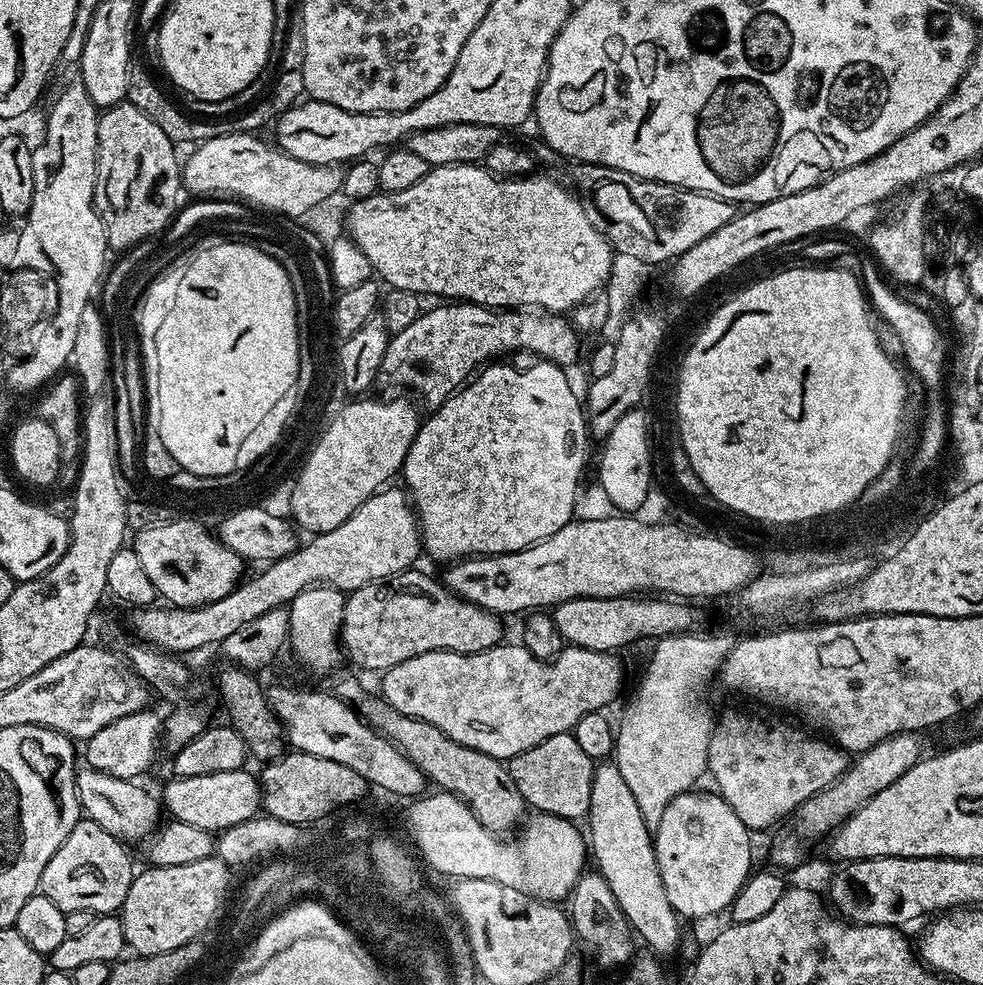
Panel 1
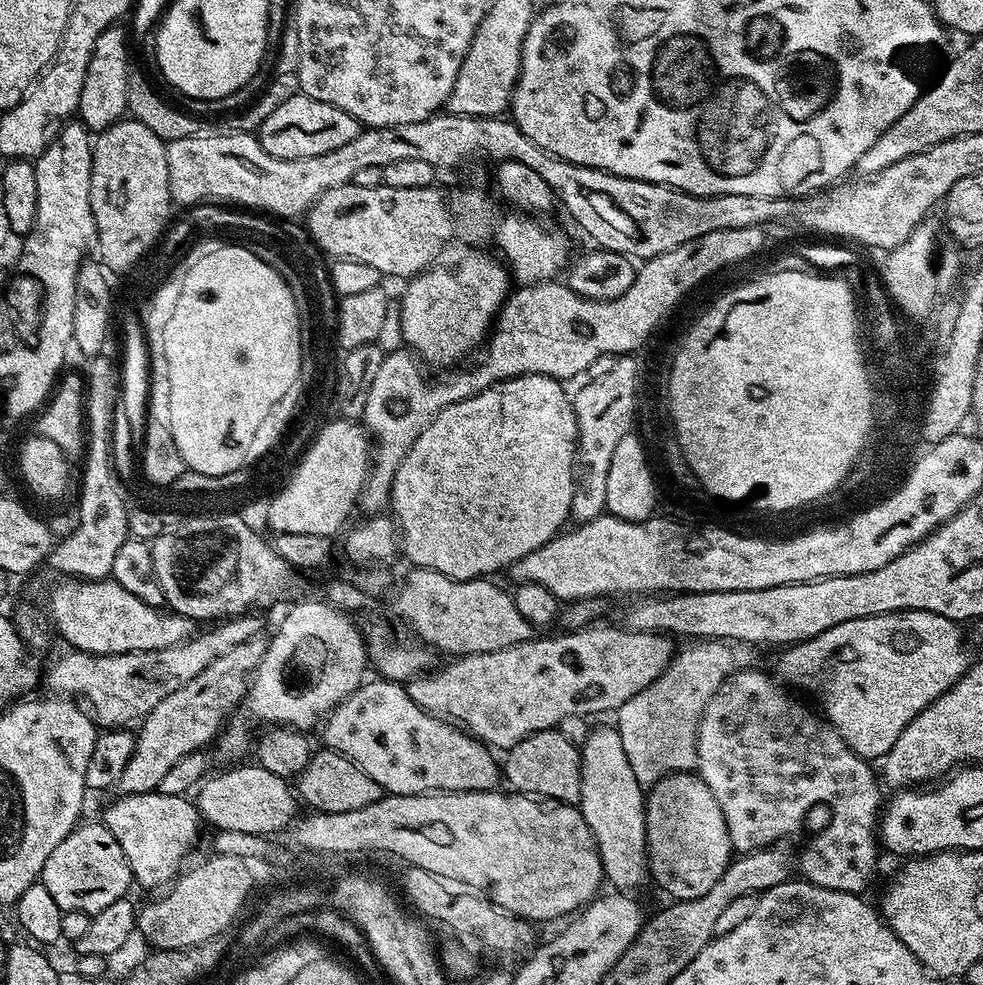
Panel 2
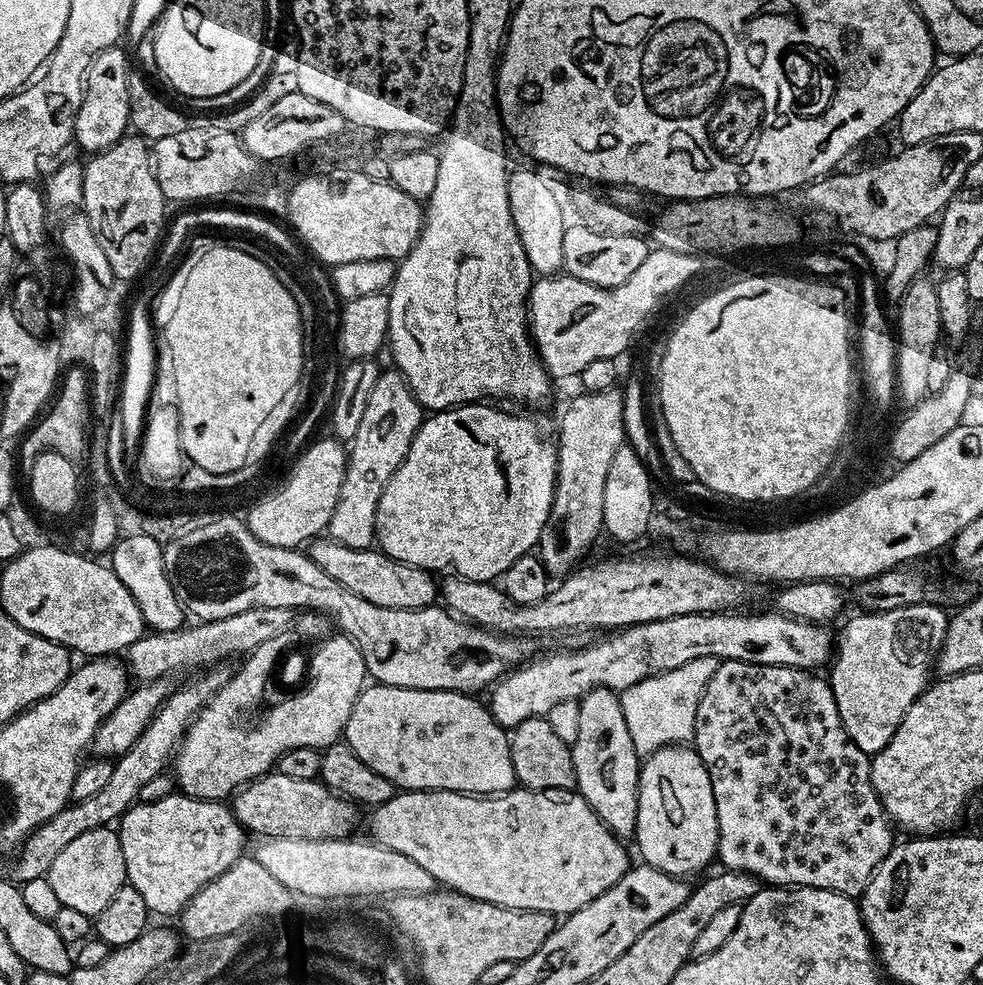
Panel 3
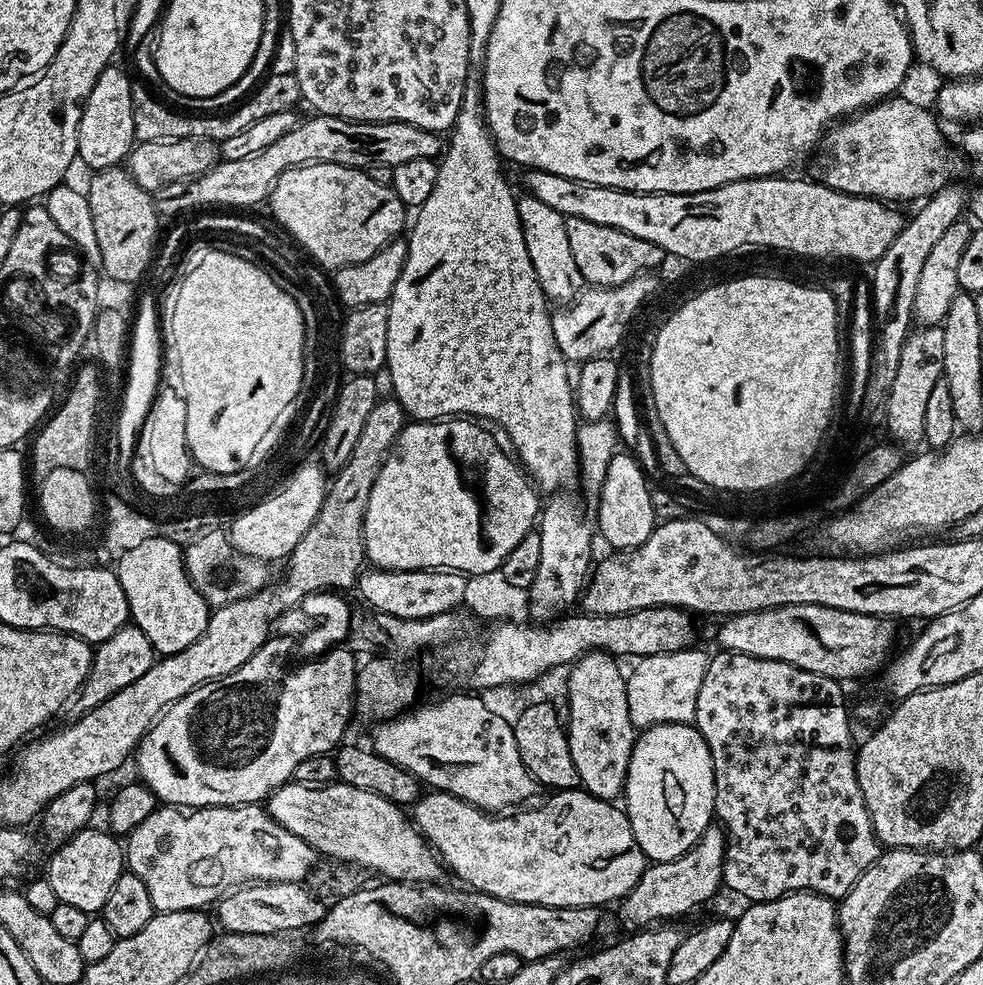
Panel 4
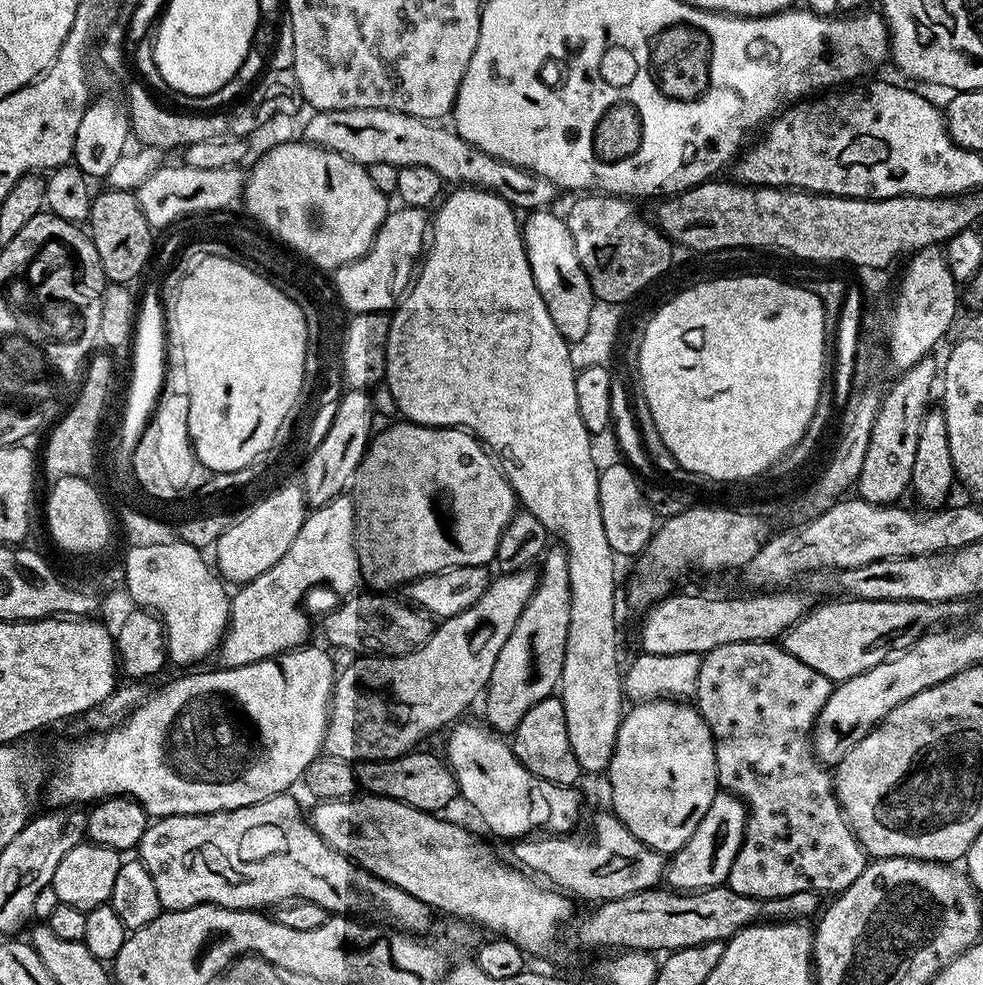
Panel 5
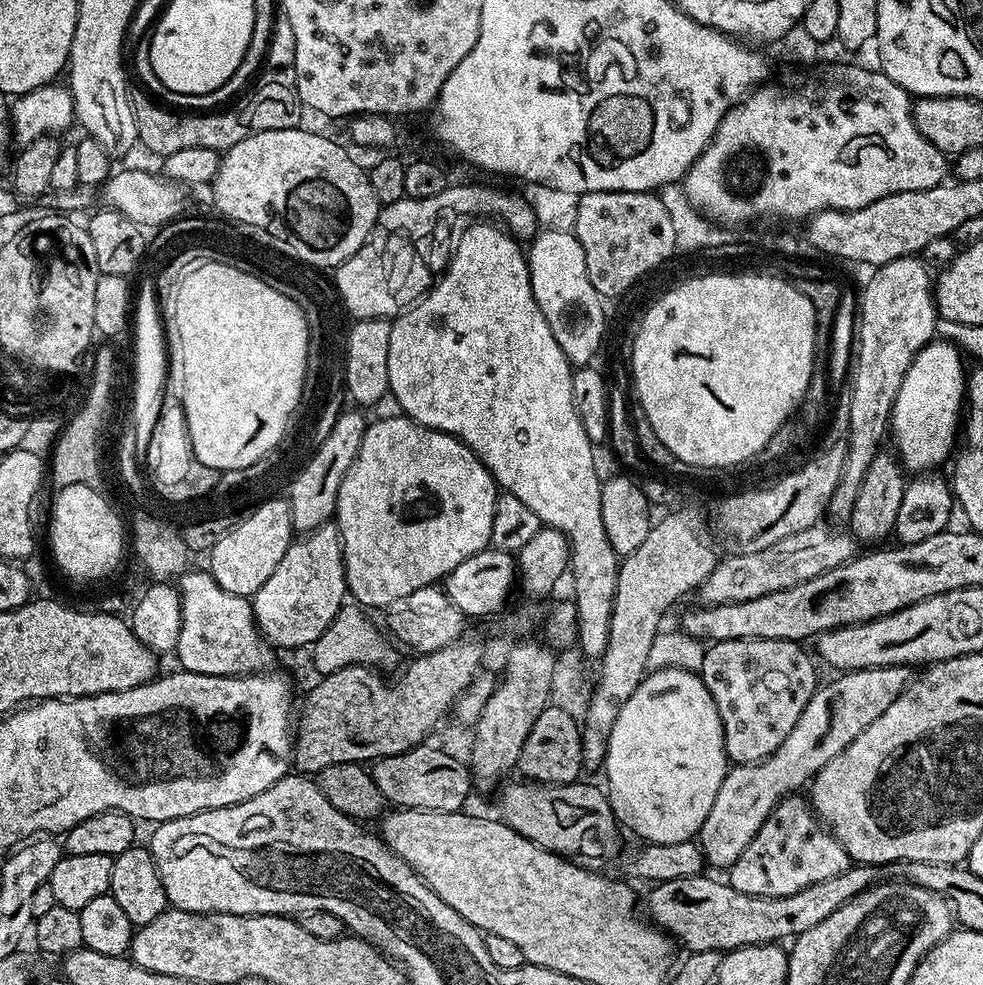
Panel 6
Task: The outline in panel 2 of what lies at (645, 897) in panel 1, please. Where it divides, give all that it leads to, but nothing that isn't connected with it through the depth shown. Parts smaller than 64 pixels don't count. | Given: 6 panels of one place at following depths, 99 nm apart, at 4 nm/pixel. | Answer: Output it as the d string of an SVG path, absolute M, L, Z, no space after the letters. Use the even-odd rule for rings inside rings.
M615 727L596 728L580 748L580 773L582 774L582 790L578 805L582 818L586 818L586 826L590 826L590 834L596 843L600 855L604 879L616 890L636 890L650 880L648 863L648 831L646 830L646 792L634 778L634 770L630 770L630 762L626 760L626 749L622 746L622 738Z

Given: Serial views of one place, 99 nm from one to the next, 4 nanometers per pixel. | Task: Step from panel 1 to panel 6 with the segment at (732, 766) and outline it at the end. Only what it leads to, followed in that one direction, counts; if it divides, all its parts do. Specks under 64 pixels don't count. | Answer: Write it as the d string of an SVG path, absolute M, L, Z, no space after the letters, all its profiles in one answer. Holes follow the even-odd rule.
M758 638L757 640L718 640L709 643L704 649L699 675L718 706L718 718L724 731L724 749L729 761L737 764L757 764L776 752L778 746L794 730L806 702L816 692L816 668L810 657L804 653L805 645L795 640L775 640ZM800 794L785 796L780 805L766 818L766 822L762 822L750 846L746 846L746 850L742 850L742 854L734 861L732 867L727 869L726 883L730 887L742 890L742 894L782 898L786 894L798 894L798 890L806 890L806 886L814 886L814 882L822 882L822 878L834 878L834 874L842 874L842 870L850 867L844 847L820 823L820 818L813 812L811 803L802 797Z

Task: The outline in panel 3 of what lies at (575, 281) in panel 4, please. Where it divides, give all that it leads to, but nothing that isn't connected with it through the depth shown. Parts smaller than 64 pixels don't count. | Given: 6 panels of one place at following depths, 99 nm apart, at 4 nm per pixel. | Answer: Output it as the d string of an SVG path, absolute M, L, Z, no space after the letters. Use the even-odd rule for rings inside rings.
M520 168L508 173L508 193L510 194L510 218L514 218L514 230L518 230L518 238L526 250L526 258L530 262L533 273L541 277L557 275L563 269L564 259L562 258L562 234L566 227L564 220L564 208L556 197L556 192L535 172L537 169Z

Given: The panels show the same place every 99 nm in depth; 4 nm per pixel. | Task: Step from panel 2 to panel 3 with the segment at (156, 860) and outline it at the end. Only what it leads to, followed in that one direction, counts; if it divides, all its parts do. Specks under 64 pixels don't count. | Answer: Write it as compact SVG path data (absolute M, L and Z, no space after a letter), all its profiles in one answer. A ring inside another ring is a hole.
M173 794L153 804L132 805L118 821L118 835L122 842L122 858L126 858L127 883L142 894L149 913L175 917L188 905L188 900L202 886L218 878L245 855L246 830L236 821L227 803L218 800L199 800L197 796Z

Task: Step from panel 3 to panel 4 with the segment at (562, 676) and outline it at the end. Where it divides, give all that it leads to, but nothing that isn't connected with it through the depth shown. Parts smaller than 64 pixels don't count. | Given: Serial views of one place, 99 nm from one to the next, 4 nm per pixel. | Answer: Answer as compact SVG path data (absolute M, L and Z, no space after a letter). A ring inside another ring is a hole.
M830 606L767 608L764 612L729 616L721 624L724 625L717 630L716 640L725 652L790 662L802 670L841 682L864 676L880 663L883 665L889 659L888 651L896 640L896 628L892 625L895 623L889 617L854 614L850 610Z

